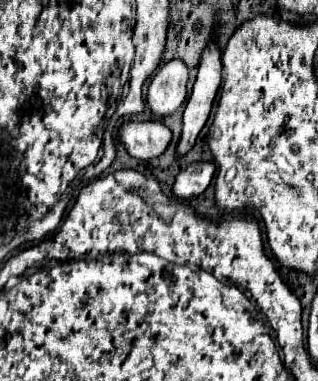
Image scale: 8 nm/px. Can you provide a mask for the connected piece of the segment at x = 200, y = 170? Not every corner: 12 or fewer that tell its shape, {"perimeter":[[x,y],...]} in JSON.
{"perimeter":[[214,162],[186,166],[174,182],[182,200],[202,194],[212,176]]}

